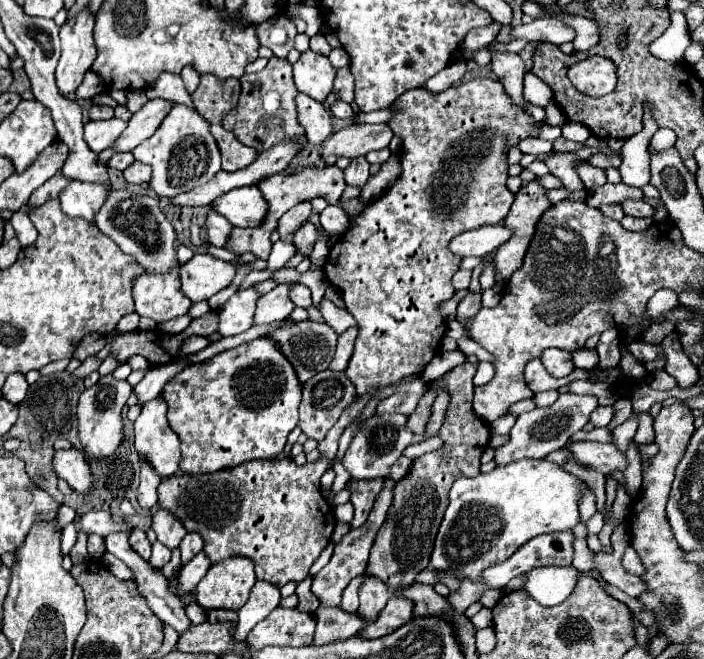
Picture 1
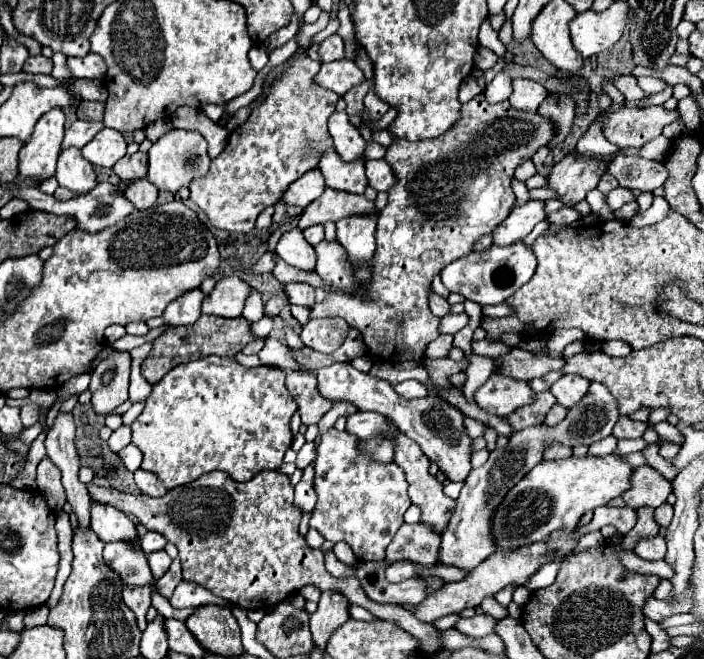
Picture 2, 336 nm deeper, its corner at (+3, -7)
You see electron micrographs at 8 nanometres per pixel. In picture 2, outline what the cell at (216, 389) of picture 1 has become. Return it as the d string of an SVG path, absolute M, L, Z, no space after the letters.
M209 356L173 368L153 386L145 410L131 424L133 444L143 452L141 468L157 472L165 488L175 488L197 480L201 474L223 470L237 482L251 480L261 470L277 470L283 454L291 446L291 416L297 412L295 400L285 388L285 370L273 366L245 368L233 358Z

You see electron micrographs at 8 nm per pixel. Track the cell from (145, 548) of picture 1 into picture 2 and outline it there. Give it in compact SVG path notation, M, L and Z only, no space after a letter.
M145 584L145 586L127 586L123 588L123 600L125 604L129 604L129 608L135 612L137 616L137 624L141 630L145 630L147 626L147 620L145 620L145 614L151 606L151 596L153 596L155 588L153 584Z

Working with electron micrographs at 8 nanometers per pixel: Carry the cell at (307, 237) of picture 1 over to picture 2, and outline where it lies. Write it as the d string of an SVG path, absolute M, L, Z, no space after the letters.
M287 282L287 284L283 284L283 292L287 294L291 304L301 304L301 306L313 306L315 304L313 286L307 282Z

